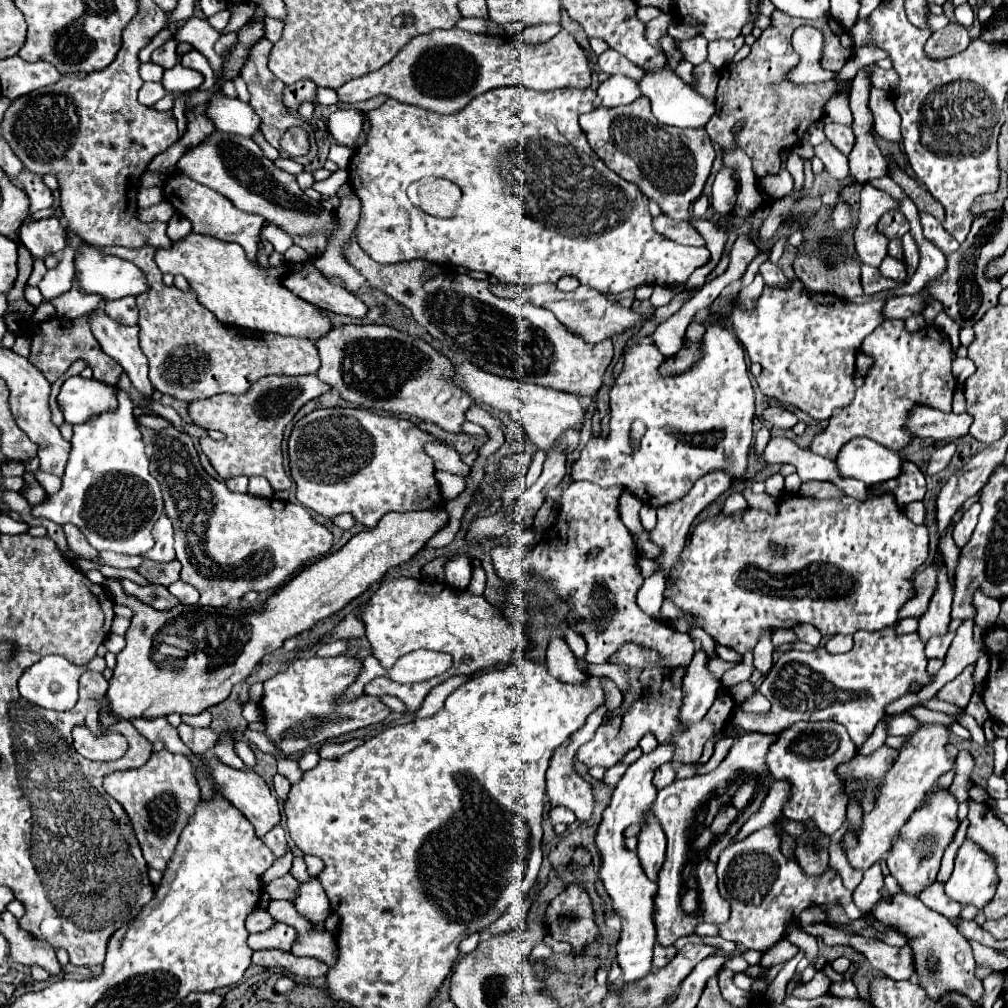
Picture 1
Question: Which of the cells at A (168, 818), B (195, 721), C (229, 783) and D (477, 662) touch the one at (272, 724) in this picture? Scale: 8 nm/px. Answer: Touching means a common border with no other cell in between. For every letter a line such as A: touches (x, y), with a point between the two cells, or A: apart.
A: apart
B: apart
C: apart
D: touches (370, 695)

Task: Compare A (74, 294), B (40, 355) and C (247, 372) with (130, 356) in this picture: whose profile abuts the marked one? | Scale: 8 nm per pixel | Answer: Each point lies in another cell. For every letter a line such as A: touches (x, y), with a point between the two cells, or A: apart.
A: touches (94, 309)
B: touches (100, 345)
C: touches (145, 356)

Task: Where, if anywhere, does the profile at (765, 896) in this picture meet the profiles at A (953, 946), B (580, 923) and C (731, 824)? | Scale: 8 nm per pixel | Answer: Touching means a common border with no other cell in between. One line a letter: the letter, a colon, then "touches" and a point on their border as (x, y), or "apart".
A: touches (875, 916)
B: apart
C: touches (718, 885)

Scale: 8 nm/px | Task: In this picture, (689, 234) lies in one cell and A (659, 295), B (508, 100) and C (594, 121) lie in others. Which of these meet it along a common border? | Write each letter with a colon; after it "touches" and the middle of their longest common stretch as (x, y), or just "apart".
A: apart
B: touches (673, 239)
C: touches (675, 219)

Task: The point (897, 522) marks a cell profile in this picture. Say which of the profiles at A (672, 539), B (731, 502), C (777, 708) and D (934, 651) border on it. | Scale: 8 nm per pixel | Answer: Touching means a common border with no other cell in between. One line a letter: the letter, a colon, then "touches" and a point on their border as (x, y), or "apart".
A: touches (679, 554)
B: touches (734, 512)
C: touches (874, 631)
D: apart

